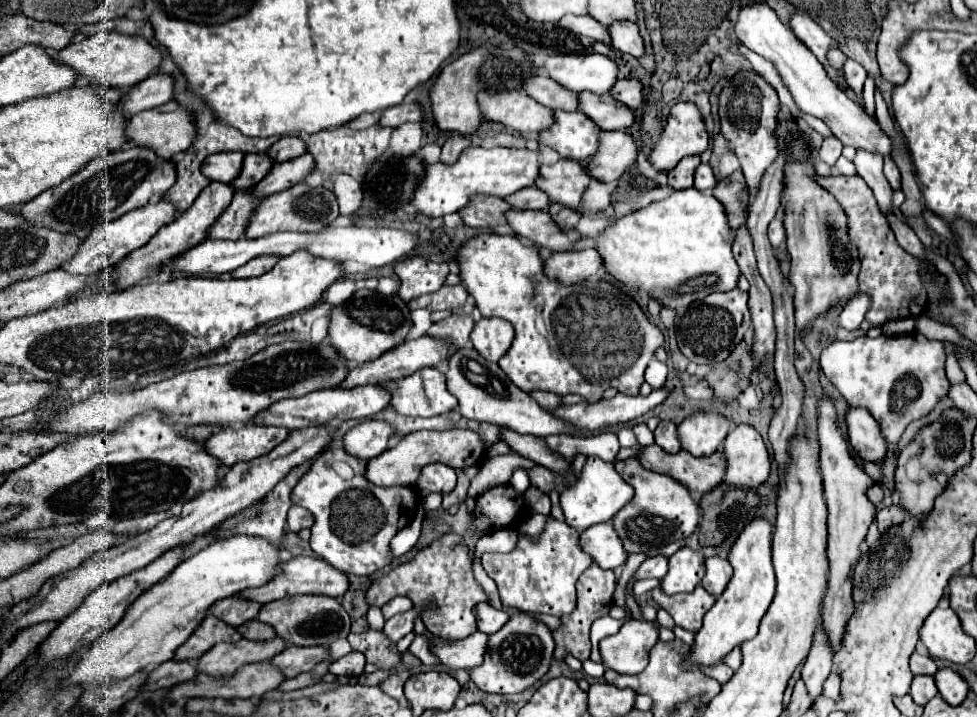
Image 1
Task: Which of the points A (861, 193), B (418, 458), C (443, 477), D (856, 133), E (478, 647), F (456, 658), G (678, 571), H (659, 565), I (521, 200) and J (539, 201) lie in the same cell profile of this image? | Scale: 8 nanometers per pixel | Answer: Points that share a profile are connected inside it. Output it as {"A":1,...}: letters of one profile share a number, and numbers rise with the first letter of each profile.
{"A":1,"B":2,"C":3,"D":4,"E":5,"F":5,"G":6,"H":7,"I":8,"J":8}

